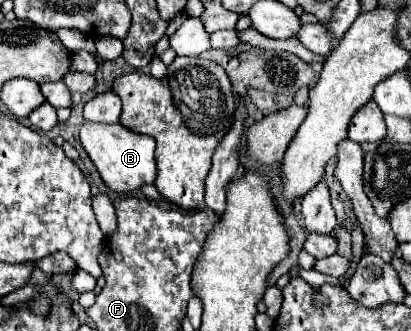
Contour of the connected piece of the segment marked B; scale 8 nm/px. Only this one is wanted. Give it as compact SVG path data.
M86 121L80 129L80 141L88 151L90 159L94 161L98 173L102 175L104 183L116 193L130 193L140 189L144 183L154 183L156 177L156 161L154 161L154 147L156 141L150 135L140 135L124 127L122 123L104 125Z

